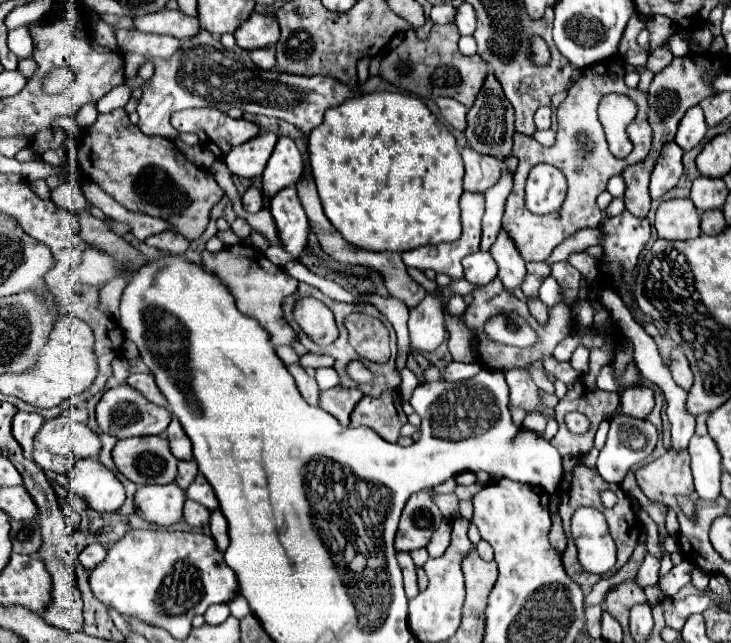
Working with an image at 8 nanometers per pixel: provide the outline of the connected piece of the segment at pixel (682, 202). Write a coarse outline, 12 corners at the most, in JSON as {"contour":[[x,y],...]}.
{"contour":[[688,198],[664,200],[656,232],[664,240],[700,236],[700,214]]}

